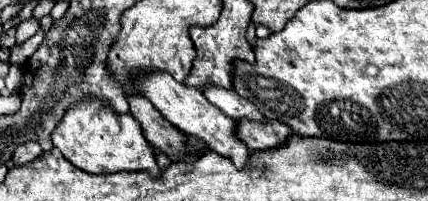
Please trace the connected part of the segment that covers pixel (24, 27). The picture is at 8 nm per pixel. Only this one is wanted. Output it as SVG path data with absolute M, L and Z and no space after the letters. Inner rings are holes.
M26 19L26 21L22 21L20 25L18 25L18 29L16 29L16 45L22 45L22 43L26 43L32 35L36 35L38 33L38 29L40 29L40 21L38 19Z

